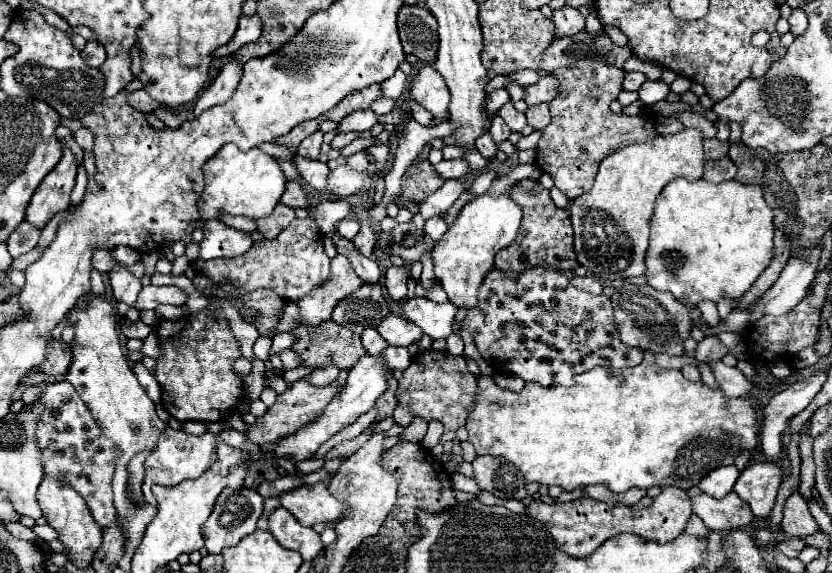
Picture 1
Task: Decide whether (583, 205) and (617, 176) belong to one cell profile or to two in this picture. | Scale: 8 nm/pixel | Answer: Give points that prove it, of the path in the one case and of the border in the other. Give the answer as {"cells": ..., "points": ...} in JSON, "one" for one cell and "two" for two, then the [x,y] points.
{"cells":"one","points":[[603,195]]}

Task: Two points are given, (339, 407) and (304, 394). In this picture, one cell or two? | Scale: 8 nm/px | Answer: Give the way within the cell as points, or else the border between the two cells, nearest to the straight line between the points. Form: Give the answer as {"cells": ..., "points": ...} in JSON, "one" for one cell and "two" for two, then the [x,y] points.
{"cells":"two","points":[[277,441],[292,436],[298,430],[312,424],[315,419],[321,418],[324,410],[330,405],[331,399],[337,398],[343,387]]}

